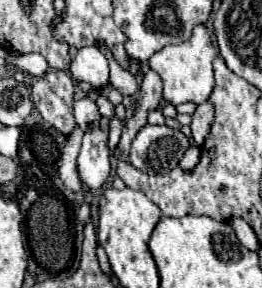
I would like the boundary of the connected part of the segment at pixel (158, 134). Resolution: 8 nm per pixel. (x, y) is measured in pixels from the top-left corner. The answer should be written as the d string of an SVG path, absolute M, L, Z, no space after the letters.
M147 124L131 144L129 162L145 174L167 174L179 164L191 146L193 140L181 130Z

